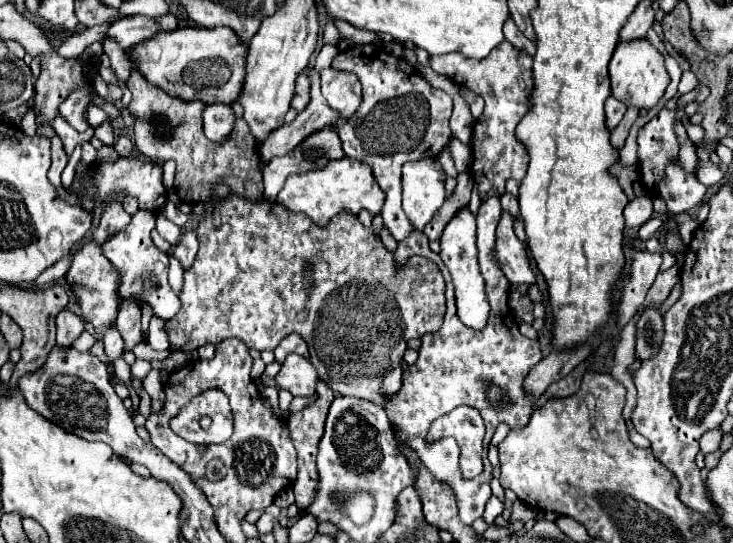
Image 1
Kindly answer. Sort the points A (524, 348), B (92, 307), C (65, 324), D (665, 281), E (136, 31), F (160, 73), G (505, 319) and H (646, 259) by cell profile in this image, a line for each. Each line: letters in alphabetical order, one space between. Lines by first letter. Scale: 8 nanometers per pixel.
A G
B
C
D
E
F
H

